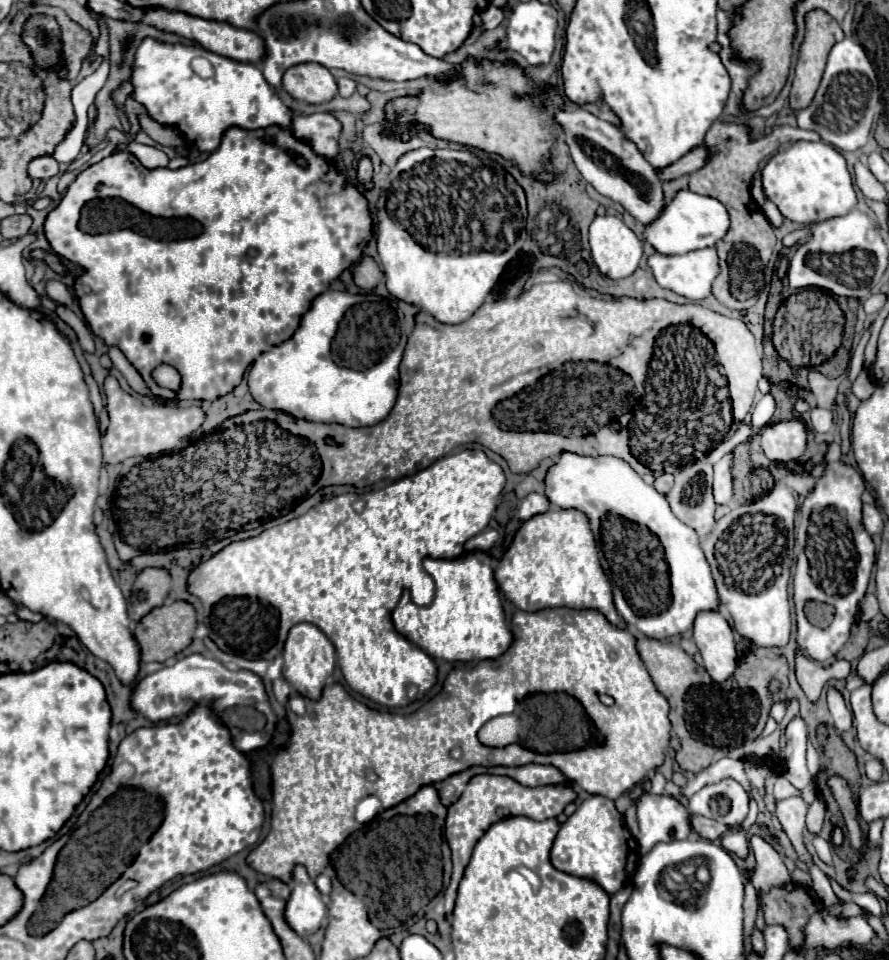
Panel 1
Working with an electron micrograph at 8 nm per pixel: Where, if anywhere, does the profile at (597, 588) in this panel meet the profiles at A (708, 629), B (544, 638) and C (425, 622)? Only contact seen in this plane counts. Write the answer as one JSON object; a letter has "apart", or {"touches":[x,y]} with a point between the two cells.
{"A":"apart","B":{"touches":[575,609]},"C":{"touches":[496,581]}}

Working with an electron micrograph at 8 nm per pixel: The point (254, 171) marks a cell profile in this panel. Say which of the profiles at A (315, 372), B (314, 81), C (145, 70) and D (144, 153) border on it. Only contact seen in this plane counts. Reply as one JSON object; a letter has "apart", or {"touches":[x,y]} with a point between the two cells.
{"A":{"touches":[291,336]},"B":"apart","C":{"touches":[247,129]},"D":{"touches":[142,163]}}

